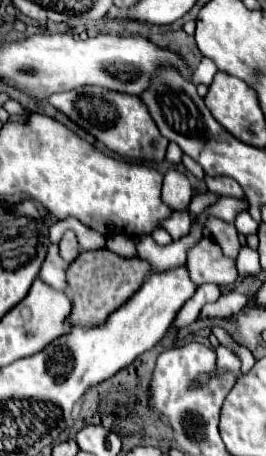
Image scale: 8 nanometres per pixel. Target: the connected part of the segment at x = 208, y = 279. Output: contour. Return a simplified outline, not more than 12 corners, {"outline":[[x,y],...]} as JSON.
{"outline":[[211,237],[187,255],[193,283],[231,285],[235,261]]}

